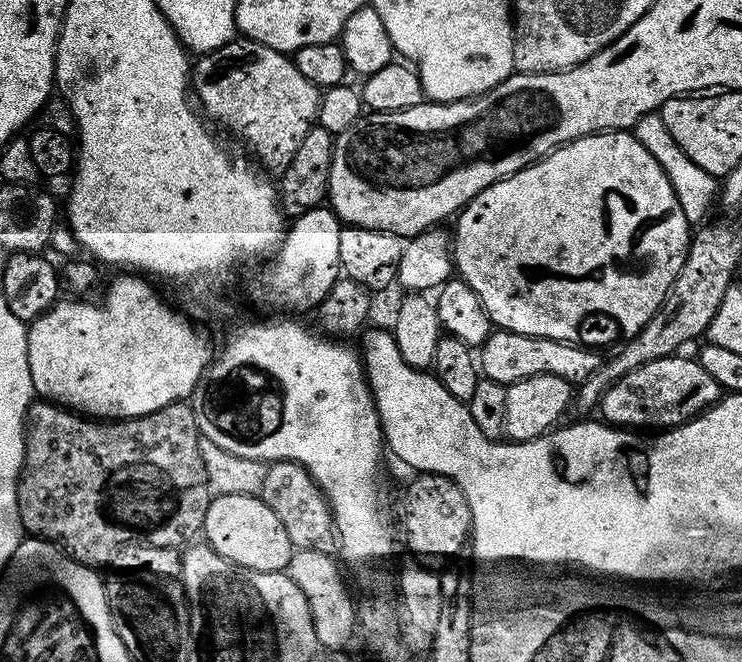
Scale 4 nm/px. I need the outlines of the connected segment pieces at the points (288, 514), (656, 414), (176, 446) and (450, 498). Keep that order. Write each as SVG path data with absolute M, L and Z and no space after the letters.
M292 460L269 463L258 495L266 502L266 506L270 506L270 510L274 510L274 514L278 514L278 522L286 526L286 534L293 549L305 548L331 553L337 551L338 537L336 524L332 520L332 508L308 469Z
M673 354L646 362L615 380L600 398L599 415L607 423L625 430L663 430L677 428L718 403L722 399L720 384L702 370L699 359L691 360L684 355Z
M34 402L28 407L28 414L24 417L24 466L20 470L20 481L16 483L16 501L18 502L18 514L20 515L20 527L29 537L37 540L44 540L48 544L54 544L65 556L70 557L74 562L84 564L88 568L97 570L103 569L105 566L111 565L116 553L124 548L127 544L149 544L150 546L162 546L163 548L179 549L181 546L187 545L189 542L195 541L197 537L204 531L204 523L206 522L206 510L210 506L214 495L208 485L206 466L203 465L202 453L198 450L198 440L200 439L200 431L196 428L194 422L194 414L192 413L191 403L177 402L166 406L162 410L154 410L145 416L134 416L130 420L112 420L105 422L100 418L85 418L83 415L77 414L75 411L69 410L67 407L61 406L55 402Z
M421 472L411 477L408 489L404 492L404 501L400 504L400 524L404 527L404 540L413 552L415 559L426 568L440 570L460 551L465 551L470 540L472 515L470 506L450 478L442 474Z

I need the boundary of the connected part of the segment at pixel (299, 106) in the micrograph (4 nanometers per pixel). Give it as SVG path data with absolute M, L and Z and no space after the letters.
M238 36L197 60L190 72L190 84L201 111L246 138L271 175L283 175L298 146L302 146L302 138L317 123L321 89L303 76L291 55L248 37Z

